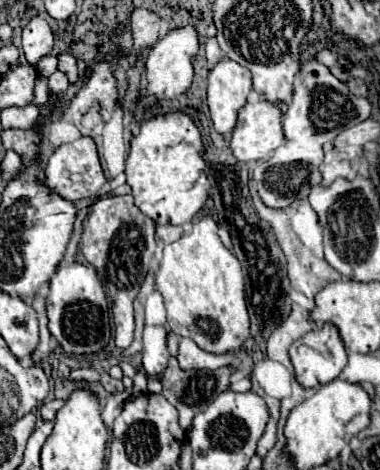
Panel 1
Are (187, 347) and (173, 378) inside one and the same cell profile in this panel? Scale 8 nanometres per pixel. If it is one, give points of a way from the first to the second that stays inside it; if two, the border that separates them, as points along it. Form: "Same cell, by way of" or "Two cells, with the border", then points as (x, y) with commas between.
Two cells, with the border (177, 357), (180, 368), (186, 371), (204, 369), (216, 370), (217, 368), (222, 368), (223, 366), (231, 365)

